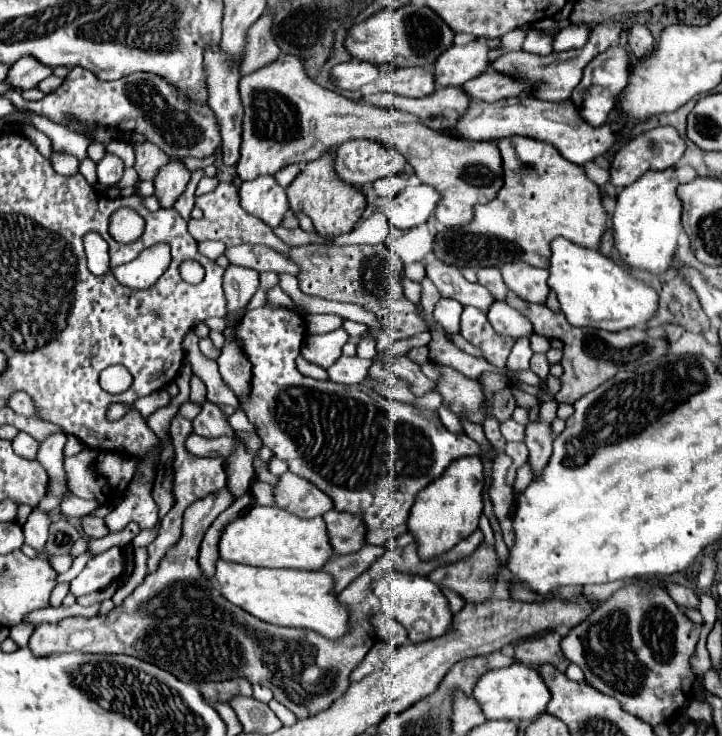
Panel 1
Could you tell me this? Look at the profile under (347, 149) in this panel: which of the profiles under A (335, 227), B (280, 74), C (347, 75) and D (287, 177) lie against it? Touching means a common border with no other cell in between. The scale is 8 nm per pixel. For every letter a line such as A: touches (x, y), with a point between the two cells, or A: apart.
A: touches (337, 174)
B: touches (379, 143)
C: apart
D: apart

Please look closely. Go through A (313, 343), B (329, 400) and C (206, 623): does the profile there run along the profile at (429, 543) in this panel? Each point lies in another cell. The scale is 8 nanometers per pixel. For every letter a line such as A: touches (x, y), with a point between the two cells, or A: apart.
A: apart
B: touches (432, 481)
C: touches (444, 551)

